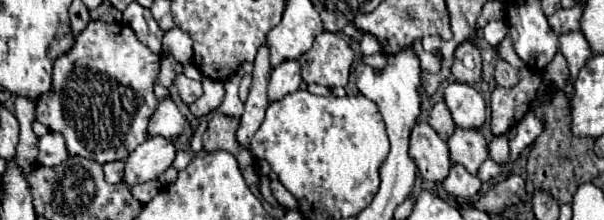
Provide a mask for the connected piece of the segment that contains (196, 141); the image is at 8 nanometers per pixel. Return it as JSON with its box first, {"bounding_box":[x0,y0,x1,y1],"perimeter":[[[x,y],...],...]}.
{"bounding_box":[191,116,208,153],"perimeter":[[[206,116],[200,117],[200,124],[197,130],[194,132],[193,137],[191,139],[191,149],[196,153],[203,149],[202,135],[204,131],[207,129],[207,122],[208,120]]]}

